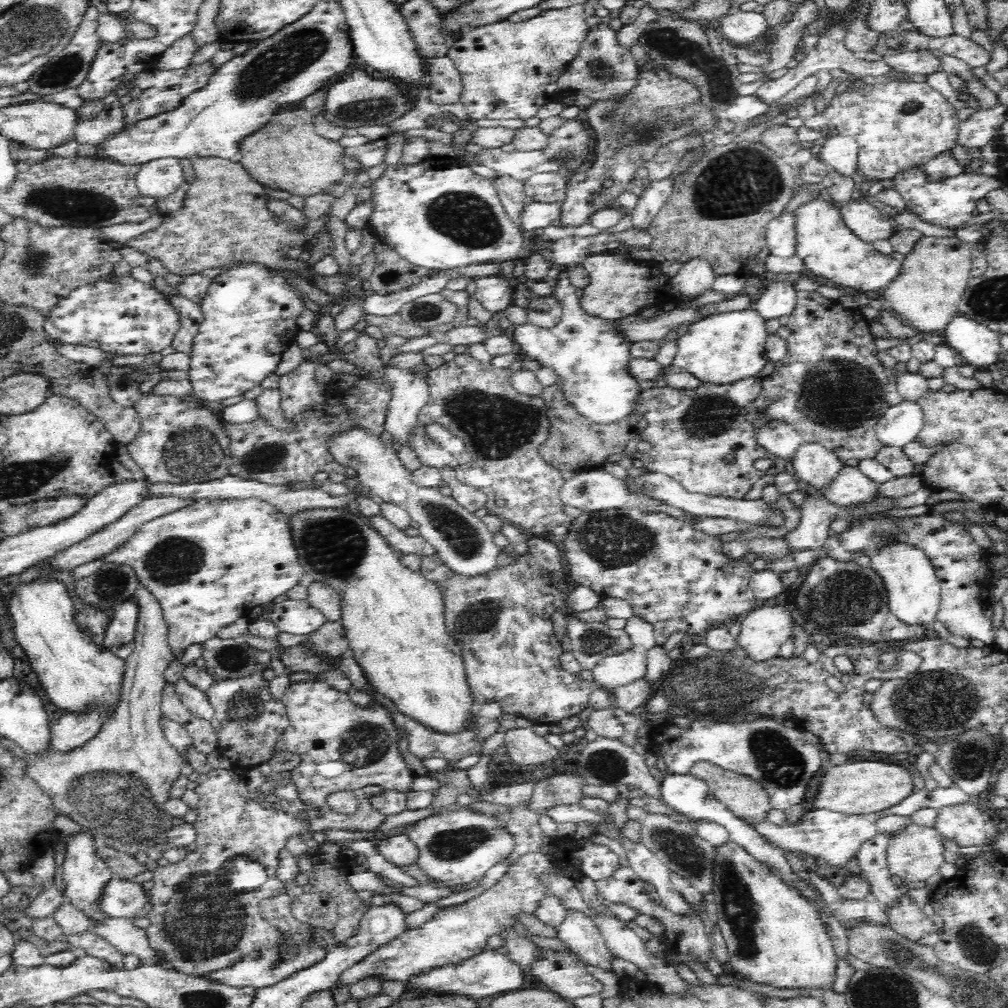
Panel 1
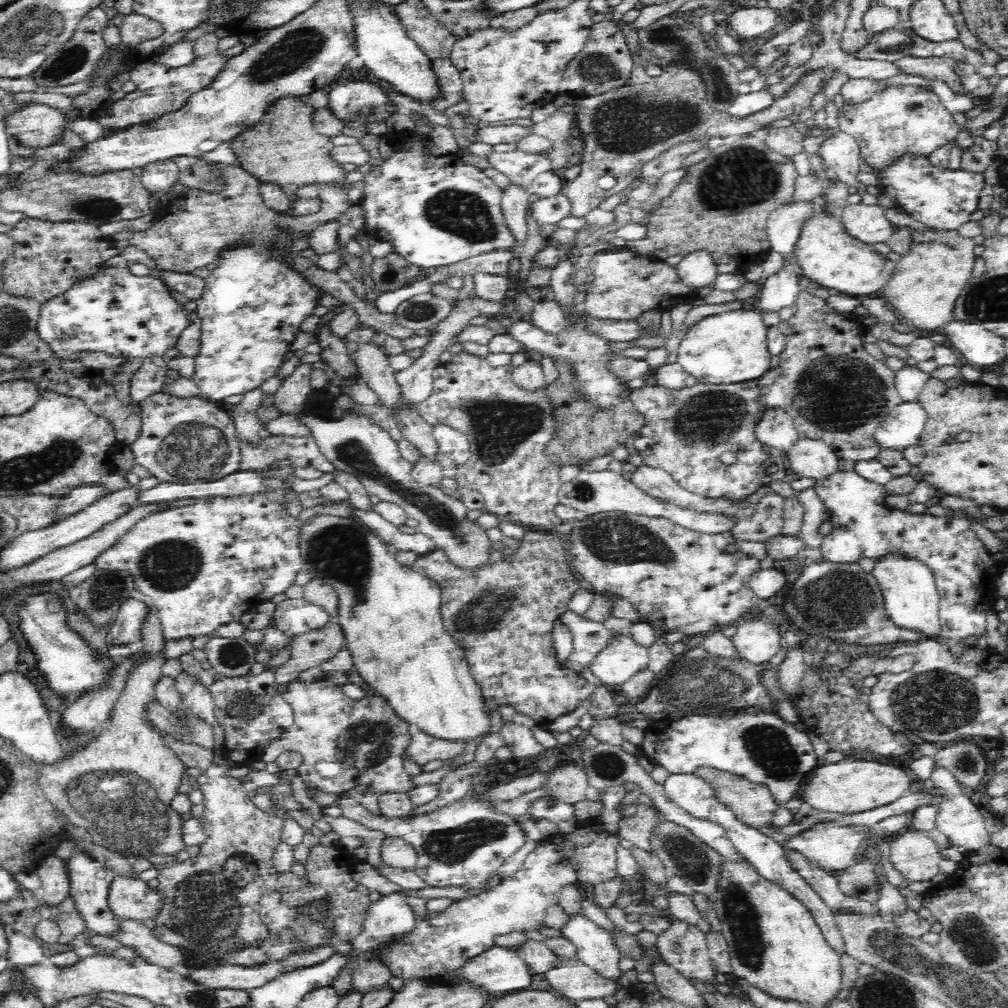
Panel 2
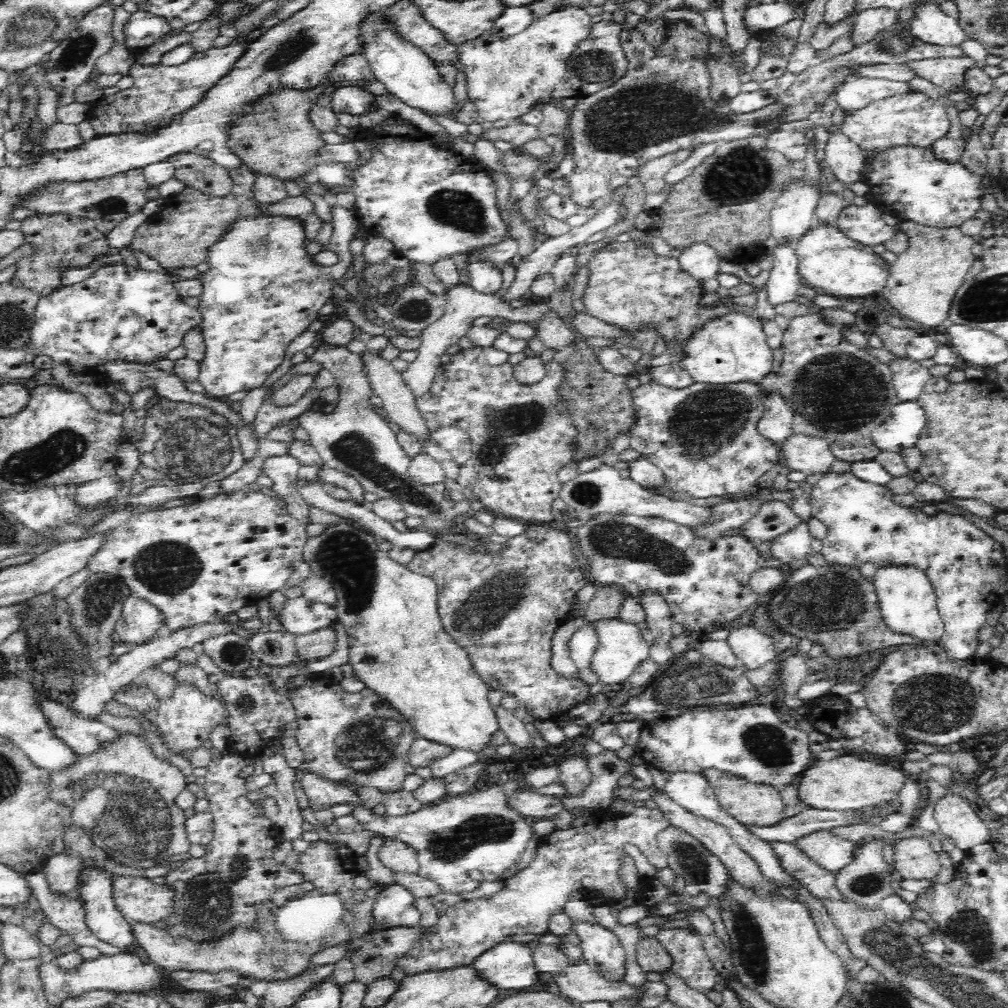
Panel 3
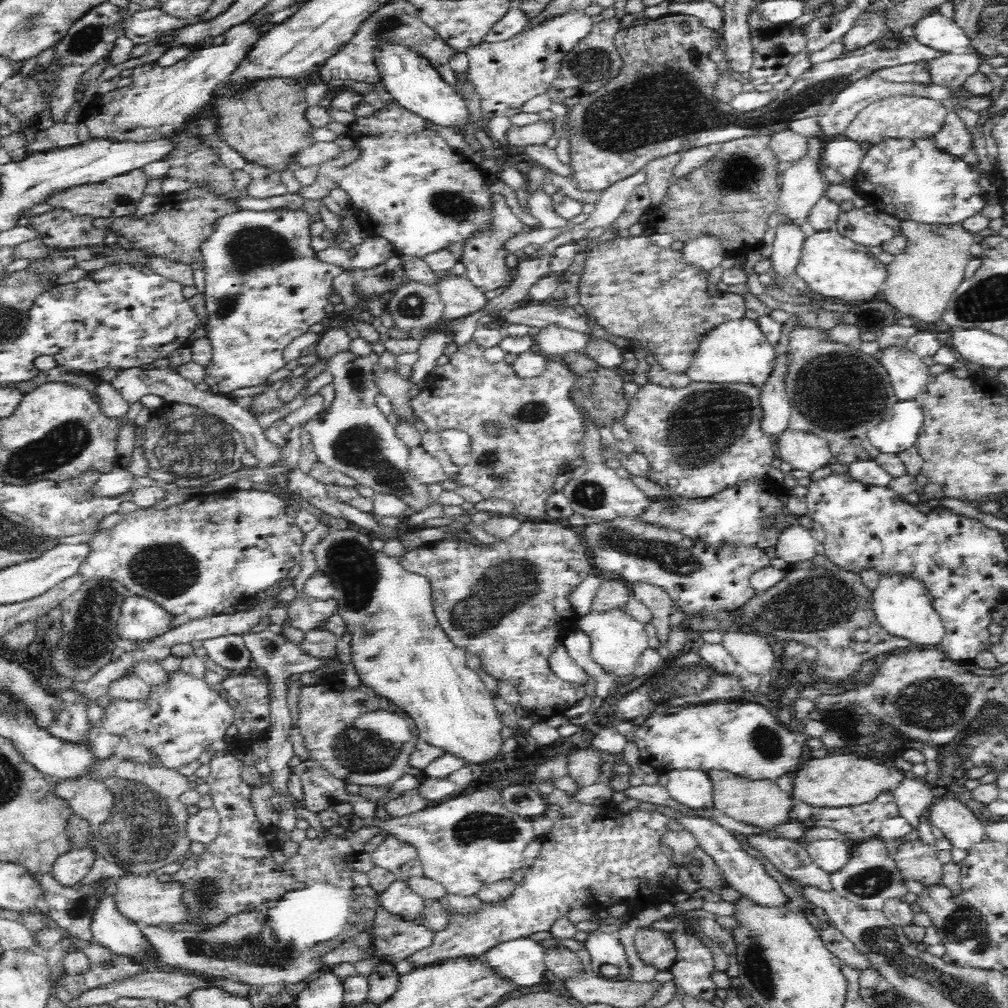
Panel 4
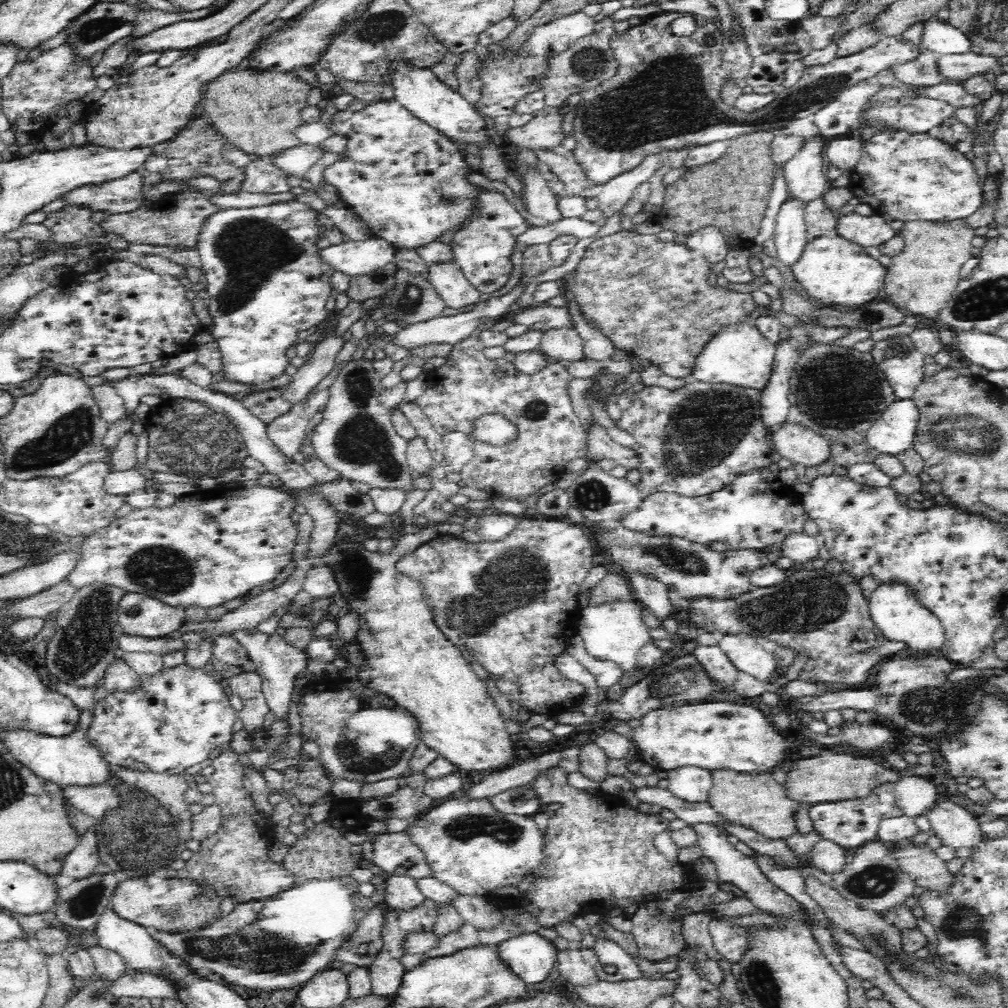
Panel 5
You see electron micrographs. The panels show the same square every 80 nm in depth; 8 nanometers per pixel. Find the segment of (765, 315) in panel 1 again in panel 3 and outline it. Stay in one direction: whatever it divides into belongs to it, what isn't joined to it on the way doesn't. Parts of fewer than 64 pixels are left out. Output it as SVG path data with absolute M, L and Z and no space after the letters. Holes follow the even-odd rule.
M794 245L776 246L774 250L774 267L766 280L763 293L770 306L780 306L784 302L793 302L798 297L798 288L802 285L799 274L799 259Z

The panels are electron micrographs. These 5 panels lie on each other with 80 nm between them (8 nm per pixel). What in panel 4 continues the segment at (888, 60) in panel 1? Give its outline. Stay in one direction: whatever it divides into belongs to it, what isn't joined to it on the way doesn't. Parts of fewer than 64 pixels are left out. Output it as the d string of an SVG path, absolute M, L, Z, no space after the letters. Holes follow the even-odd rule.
M966 51L941 53L925 62L925 71L931 80L931 84L938 84L955 90L956 88L962 88L969 74L978 71L982 59L987 60L986 57L980 58L977 54L970 54Z

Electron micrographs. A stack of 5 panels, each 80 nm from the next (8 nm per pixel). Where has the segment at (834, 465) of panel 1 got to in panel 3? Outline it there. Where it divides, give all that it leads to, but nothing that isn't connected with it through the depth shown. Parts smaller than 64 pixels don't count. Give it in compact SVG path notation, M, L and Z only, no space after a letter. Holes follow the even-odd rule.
M793 433L780 448L788 468L806 476L828 474L837 459L826 440L804 434Z

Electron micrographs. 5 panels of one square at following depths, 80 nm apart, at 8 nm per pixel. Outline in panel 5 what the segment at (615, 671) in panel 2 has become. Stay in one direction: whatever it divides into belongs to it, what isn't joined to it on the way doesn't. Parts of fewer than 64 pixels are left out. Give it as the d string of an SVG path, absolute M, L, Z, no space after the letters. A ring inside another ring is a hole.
M634 599L618 600L602 606L589 605L581 609L578 634L584 639L587 653L598 660L615 664L624 673L632 673L637 663L638 650L651 640L650 628L642 620L643 607Z

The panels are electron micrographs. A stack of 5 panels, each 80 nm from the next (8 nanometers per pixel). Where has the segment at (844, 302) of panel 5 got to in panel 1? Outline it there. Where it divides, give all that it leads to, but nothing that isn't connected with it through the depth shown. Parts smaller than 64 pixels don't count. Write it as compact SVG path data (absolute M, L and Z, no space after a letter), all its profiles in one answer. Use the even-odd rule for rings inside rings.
M824 194L804 200L794 214L796 232L796 257L799 257L806 271L825 278L834 286L846 286L871 295L879 295L902 275L903 262L888 254L880 254L872 244L861 240L845 224L839 203Z

